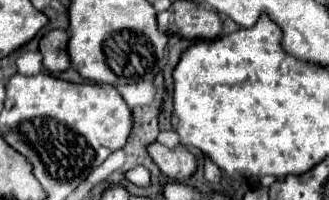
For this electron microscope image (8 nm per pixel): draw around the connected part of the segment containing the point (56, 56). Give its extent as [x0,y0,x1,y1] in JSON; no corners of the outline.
[39,29,71,73]

